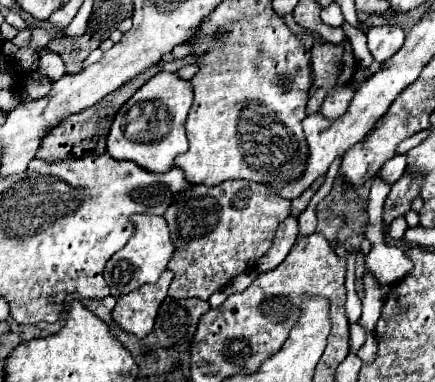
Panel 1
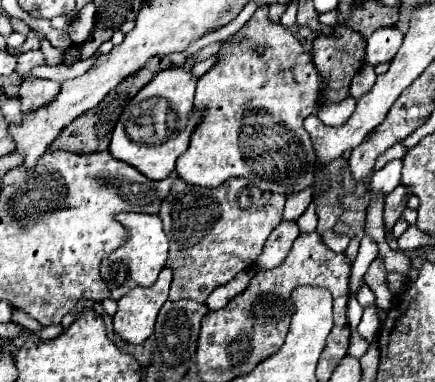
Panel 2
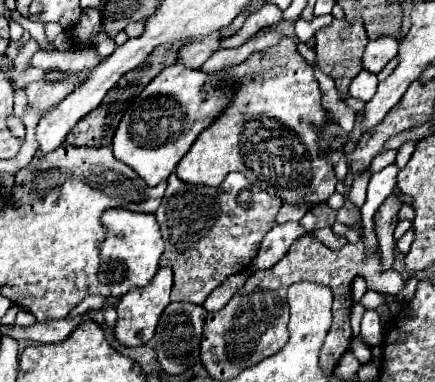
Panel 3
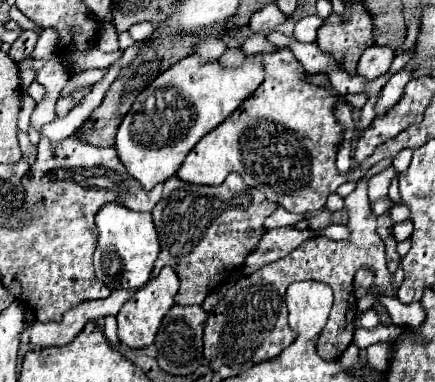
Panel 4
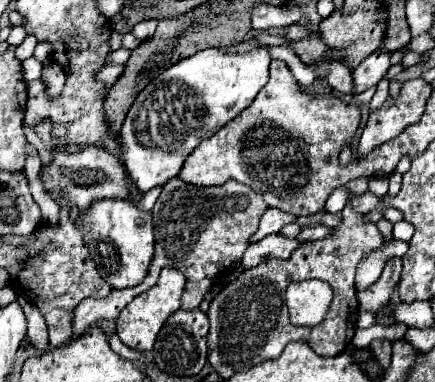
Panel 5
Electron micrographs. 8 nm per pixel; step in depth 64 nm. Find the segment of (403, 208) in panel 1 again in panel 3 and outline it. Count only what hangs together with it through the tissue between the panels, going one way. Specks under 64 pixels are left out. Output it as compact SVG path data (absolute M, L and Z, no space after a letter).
M388 196L384 204L378 208L374 216L374 230L378 236L378 246L380 246L380 256L382 256L382 268L390 270L394 266L394 244L392 244L392 234L394 226L398 222L398 210L402 202L396 196Z

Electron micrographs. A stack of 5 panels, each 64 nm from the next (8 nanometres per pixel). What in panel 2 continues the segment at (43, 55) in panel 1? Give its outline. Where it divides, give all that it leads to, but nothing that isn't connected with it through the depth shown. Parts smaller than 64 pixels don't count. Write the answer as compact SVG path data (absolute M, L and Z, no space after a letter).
M38 32L38 36L40 36L40 50L42 50L44 56L46 56L46 64L50 64L50 66L60 64L60 54L62 54L62 52L60 52L58 48L54 48L42 32Z

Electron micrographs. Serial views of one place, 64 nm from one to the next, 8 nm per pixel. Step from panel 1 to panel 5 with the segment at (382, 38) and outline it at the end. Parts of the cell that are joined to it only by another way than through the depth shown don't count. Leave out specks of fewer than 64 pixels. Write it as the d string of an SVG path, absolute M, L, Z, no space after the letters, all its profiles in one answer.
M376 50L372 56L368 56L358 68L354 68L352 78L354 78L354 94L366 92L368 88L376 86L380 78L388 72L390 68L390 54L384 50Z

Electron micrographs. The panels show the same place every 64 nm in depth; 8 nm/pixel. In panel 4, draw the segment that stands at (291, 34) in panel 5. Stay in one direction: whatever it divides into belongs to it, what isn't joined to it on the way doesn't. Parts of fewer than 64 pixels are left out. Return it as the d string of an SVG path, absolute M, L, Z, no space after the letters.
M304 16L294 26L294 40L298 42L316 42L316 30L324 20L320 16Z

